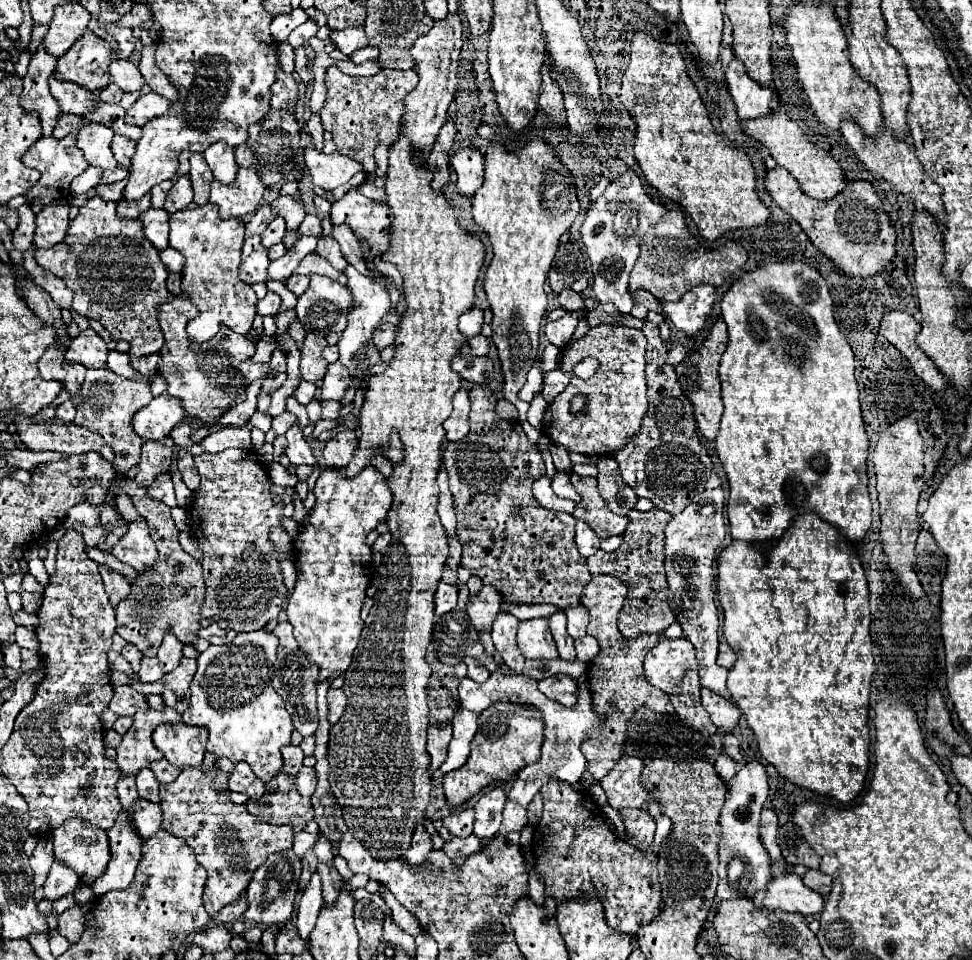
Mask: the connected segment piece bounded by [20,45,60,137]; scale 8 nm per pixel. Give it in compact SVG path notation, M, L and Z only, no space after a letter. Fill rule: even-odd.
M40 45L38 51L30 57L30 67L24 77L24 89L20 95L20 107L28 113L38 113L46 137L52 133L60 115L60 107L56 105L56 99L48 89L48 79L54 75L56 65L56 59L48 57L44 47Z

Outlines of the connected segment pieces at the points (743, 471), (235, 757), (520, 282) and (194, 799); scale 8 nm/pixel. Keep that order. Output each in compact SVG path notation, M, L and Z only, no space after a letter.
M788 261L788 263L768 263L754 271L744 273L740 279L732 283L732 287L722 297L722 319L728 325L728 345L720 361L720 381L722 381L722 401L724 415L720 421L720 431L714 439L716 453L722 461L722 467L728 475L730 483L730 499L726 505L730 533L738 541L756 543L766 539L780 539L786 527L806 511L816 511L824 521L836 525L840 533L850 541L860 541L870 529L870 497L868 492L868 473L866 473L866 457L868 457L868 435L864 431L864 421L860 413L858 401L858 383L854 377L854 353L840 333L834 315L832 315L832 297L828 291L826 279L804 261Z
M266 629L238 633L234 641L228 645L220 645L220 647L210 645L204 653L198 655L198 671L190 683L192 689L190 707L182 713L186 725L208 729L210 735L206 749L210 753L216 753L218 757L228 757L232 763L246 761L262 783L268 783L282 769L280 749L284 745L290 745L290 733L294 729L290 713L284 707L284 701L280 701L280 695L272 689L272 675L274 675L272 665L276 661L276 649L278 649L278 639L274 637L274 633Z
M534 137L520 151L508 151L500 143L490 145L484 159L484 183L472 197L472 213L474 221L488 233L494 251L484 277L484 291L494 313L492 341L498 347L506 379L504 399L516 405L528 439L538 443L540 433L526 423L528 403L518 399L518 391L526 383L526 373L538 357L538 333L548 303L544 283L550 263L560 237L574 223L580 205L574 177L556 157L554 147L540 137Z
M192 767L192 769L184 769L178 777L178 781L174 781L172 785L162 785L160 787L160 807L162 807L162 829L182 837L194 851L196 861L206 869L208 877L206 877L206 885L204 885L204 907L210 913L210 917L214 917L224 905L236 901L240 897L240 893L244 893L244 889L248 887L248 881L252 879L252 873L266 861L268 853L280 853L284 849L290 849L294 843L294 827L292 825L270 825L264 823L256 817L252 817L246 811L246 805L234 805L230 801L230 793L228 791L214 791L212 789L212 781L218 775L218 769L210 769L208 773L204 773L200 767Z

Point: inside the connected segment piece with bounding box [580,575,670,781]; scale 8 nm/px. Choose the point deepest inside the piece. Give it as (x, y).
(615, 676)

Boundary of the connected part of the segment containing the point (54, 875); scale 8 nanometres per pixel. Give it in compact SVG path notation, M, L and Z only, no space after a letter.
M54 861L50 875L44 883L44 899L56 901L68 893L74 893L76 887L78 887L76 873L72 873L72 869L68 869L64 863Z

